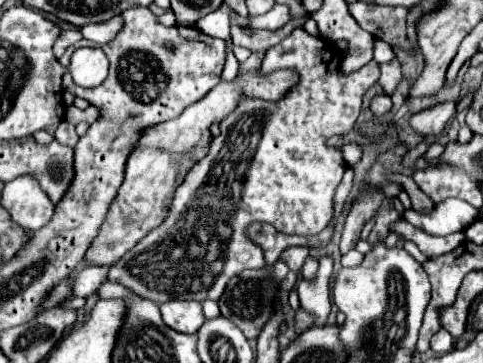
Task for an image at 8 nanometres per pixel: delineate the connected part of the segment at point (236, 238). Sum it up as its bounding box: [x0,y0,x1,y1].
[109,27,379,305]

